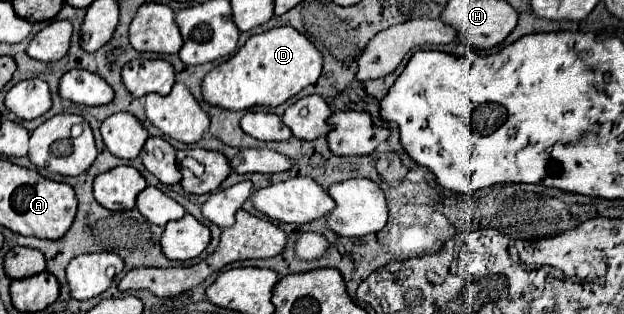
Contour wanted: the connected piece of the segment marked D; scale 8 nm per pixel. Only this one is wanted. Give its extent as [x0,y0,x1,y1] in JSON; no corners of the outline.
[202,26,322,110]

